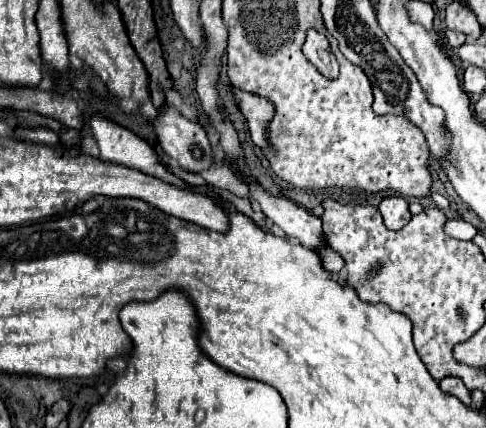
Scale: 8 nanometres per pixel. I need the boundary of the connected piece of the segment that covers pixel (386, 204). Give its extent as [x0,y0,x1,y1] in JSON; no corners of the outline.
[379,197,411,231]

